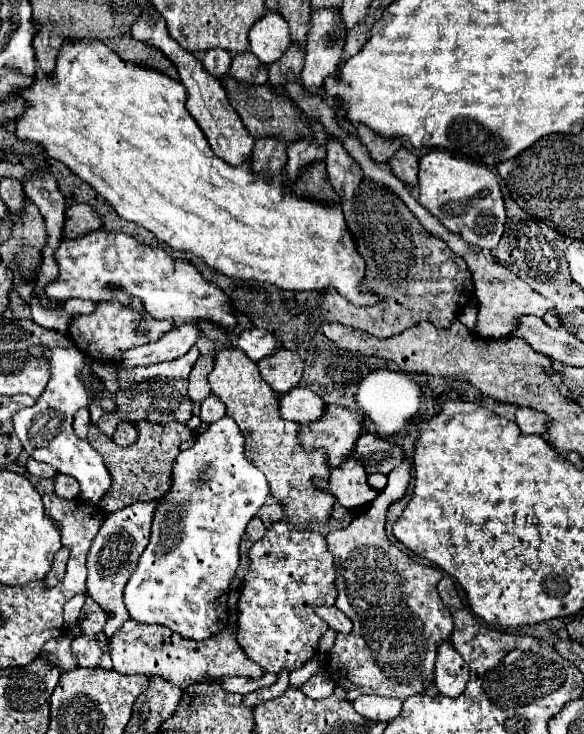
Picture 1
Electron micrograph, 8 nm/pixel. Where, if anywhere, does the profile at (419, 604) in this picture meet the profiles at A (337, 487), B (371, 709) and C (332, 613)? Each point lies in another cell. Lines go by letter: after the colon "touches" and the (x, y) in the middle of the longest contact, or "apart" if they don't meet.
A: touches (370, 503)
B: touches (380, 696)
C: touches (347, 617)

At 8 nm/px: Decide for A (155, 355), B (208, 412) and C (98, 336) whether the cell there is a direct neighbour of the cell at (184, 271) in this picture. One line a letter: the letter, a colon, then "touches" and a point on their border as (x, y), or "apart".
A: touches (189, 321)
B: apart
C: touches (143, 307)

